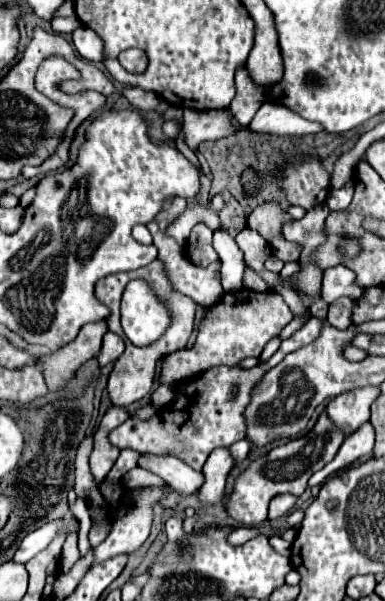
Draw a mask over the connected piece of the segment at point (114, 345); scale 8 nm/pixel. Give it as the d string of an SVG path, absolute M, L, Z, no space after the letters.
M111 331L105 333L105 337L103 337L103 347L101 347L99 355L97 355L99 365L103 367L103 365L115 361L115 359L123 353L123 349L125 349L125 343L123 343L123 339L121 339L119 335L115 335L115 333L111 333Z

